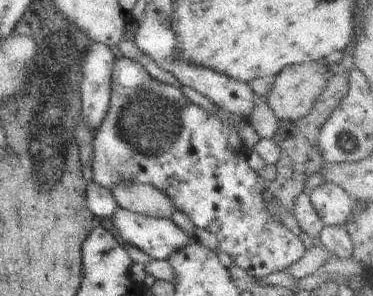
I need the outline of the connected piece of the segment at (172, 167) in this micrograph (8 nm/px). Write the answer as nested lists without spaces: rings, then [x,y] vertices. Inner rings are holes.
[[[121,56],[115,57],[113,64],[111,83],[110,83],[110,98],[109,109],[107,110],[104,120],[101,125],[95,130],[93,137],[93,167],[96,171],[96,179],[98,183],[102,183],[102,177],[108,177],[112,179],[113,183],[118,183],[121,180],[128,182],[137,182],[140,184],[149,184],[156,187],[159,191],[162,191],[172,201],[175,210],[184,212],[190,221],[196,228],[205,229],[210,233],[216,235],[218,240],[218,250],[226,252],[234,261],[237,267],[243,269],[252,278],[259,279],[275,272],[285,271],[290,268],[294,263],[300,261],[300,259],[307,254],[307,250],[303,245],[303,241],[294,235],[292,231],[289,231],[286,227],[283,227],[281,223],[274,218],[269,210],[267,204],[264,203],[263,193],[266,188],[267,182],[256,172],[254,172],[247,163],[247,149],[243,145],[239,135],[238,128],[243,127],[246,123],[249,123],[249,118],[240,116],[234,113],[229,113],[224,109],[219,108],[214,115],[209,115],[206,109],[194,105],[183,94],[180,89],[175,86],[167,85],[153,79],[140,63],[136,63],[128,57]]]

